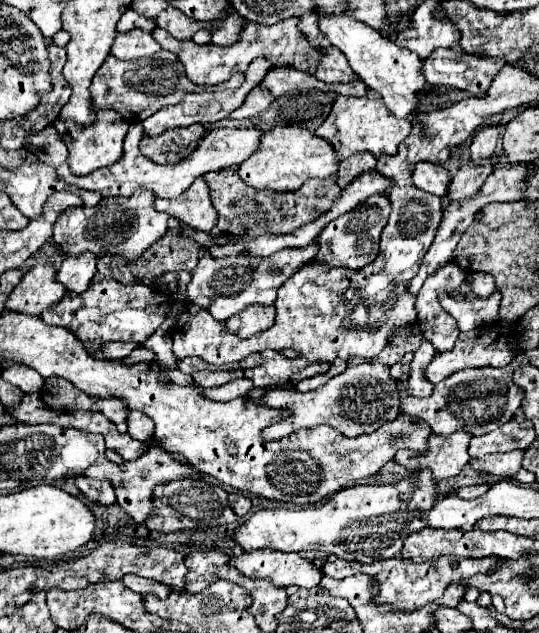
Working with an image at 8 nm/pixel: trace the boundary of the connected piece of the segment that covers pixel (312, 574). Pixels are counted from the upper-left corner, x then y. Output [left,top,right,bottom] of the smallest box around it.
[230,548,322,588]

